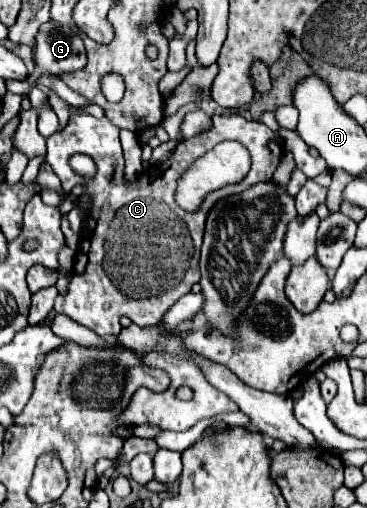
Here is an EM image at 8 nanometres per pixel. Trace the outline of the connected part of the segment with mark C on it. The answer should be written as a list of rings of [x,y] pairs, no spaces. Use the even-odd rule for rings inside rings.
[[[75,114],[61,132],[47,138],[47,162],[51,162],[55,174],[73,182],[71,186],[85,186],[83,194],[91,198],[79,248],[75,252],[75,274],[69,284],[69,294],[55,298],[57,312],[67,314],[99,336],[115,336],[121,330],[121,316],[129,316],[137,326],[159,324],[169,306],[199,282],[199,248],[207,212],[217,200],[245,190],[255,182],[269,180],[283,154],[283,146],[263,122],[245,120],[239,114],[211,116],[211,120],[213,126],[209,130],[181,142],[167,162],[145,168],[149,172],[143,172],[133,184],[127,184],[123,178],[125,159],[119,138],[121,130],[107,116],[99,120],[87,114]],[[223,140],[245,144],[253,160],[249,174],[239,184],[209,192],[199,210],[187,212],[179,208],[175,202],[179,178],[199,156]],[[75,152],[93,156],[99,168],[93,180],[77,176],[69,168],[67,160]]]

